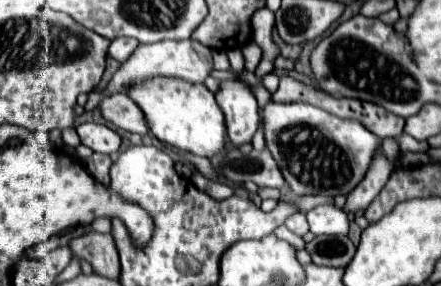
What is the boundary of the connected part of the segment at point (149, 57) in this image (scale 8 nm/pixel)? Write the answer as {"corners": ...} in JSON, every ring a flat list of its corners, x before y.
{"corners":[[193,39,159,41,159,43,153,43,153,45,139,45,137,51,131,55,131,59,125,61,121,65,121,69,115,73,109,87,105,91,101,91,99,97,97,97,97,93,91,93,91,99,93,99,93,105,97,105,103,97,113,95,113,93,125,93,131,83,141,81,141,79,149,79,149,77,155,77,155,75,179,77,179,79,185,79,185,81,191,81,191,83,203,83,211,75,211,71,213,71,211,49,193,41]]}

